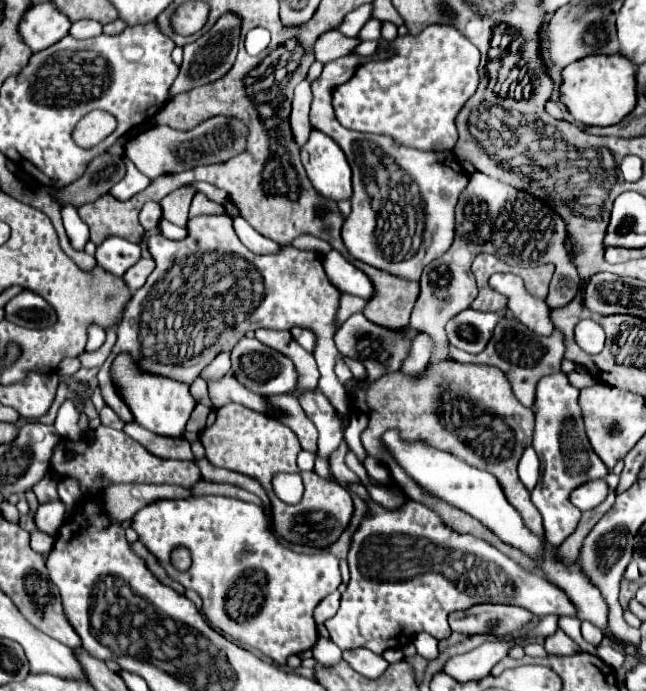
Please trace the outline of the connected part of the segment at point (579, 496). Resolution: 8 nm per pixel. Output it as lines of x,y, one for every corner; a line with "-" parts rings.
590,481
586,485
580,485
578,489
574,489
574,493
570,495
570,501
580,509
594,509
596,505
600,505
608,495
608,483
602,481

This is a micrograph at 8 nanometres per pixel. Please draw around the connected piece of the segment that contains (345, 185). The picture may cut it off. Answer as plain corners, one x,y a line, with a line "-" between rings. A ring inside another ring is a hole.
312,129
310,139
300,147
300,159
314,189
332,201
352,197
352,171
342,149
322,131

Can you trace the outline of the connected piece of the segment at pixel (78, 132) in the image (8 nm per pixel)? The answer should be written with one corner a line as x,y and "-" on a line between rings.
90,111
86,117
78,121
72,131
72,139
78,147
90,149
98,145
104,137
108,137
116,129
116,119
106,111

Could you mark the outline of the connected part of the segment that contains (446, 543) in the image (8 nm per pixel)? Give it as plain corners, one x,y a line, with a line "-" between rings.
348,483
346,489
364,497
370,505
370,513
364,517
364,521
360,523
358,531
352,537
352,547
348,553
350,583
348,589
342,593
340,609
332,619
326,621
330,639
342,651
366,647
382,655
386,649
404,647
420,631
426,631
436,639
444,639
450,635
448,613
464,611
466,607
476,603
520,605
524,609
530,609
536,617
546,617
546,615
576,617
578,613
576,605
570,601
566,593
562,593
562,589
546,581
542,575
526,573
524,569
520,569
518,563
514,563
510,557
500,553
490,543
474,535
462,535
452,531
426,505
416,501
406,501
402,507
394,511
386,511
370,499
362,483

